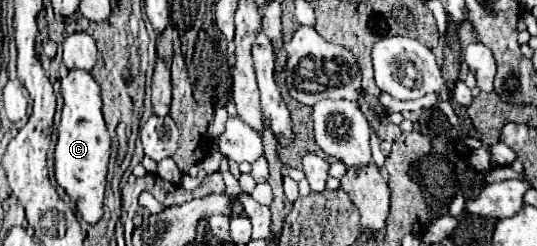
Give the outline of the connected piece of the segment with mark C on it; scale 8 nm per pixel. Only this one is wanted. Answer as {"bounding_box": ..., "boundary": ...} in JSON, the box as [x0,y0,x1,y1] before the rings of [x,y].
{"bounding_box":[55,71,111,225],"boundary":[[[69,71],[61,81],[63,111],[57,129],[55,147],[55,179],[65,189],[69,199],[75,203],[81,217],[95,225],[103,217],[103,193],[109,163],[111,139],[101,115],[101,89],[87,71]]]}

